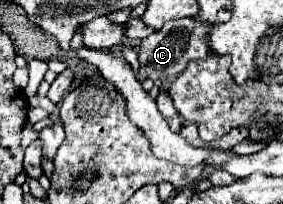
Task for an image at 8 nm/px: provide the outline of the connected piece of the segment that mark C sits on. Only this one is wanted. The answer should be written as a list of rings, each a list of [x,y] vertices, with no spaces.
[[[180,18],[166,22],[158,32],[152,36],[144,38],[138,46],[138,82],[142,80],[164,80],[164,78],[174,78],[176,74],[182,74],[188,62],[192,60],[204,60],[208,58],[208,44],[206,44],[206,34],[210,26],[196,24],[192,18]]]

